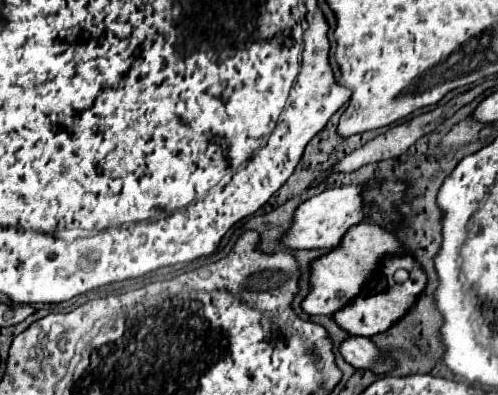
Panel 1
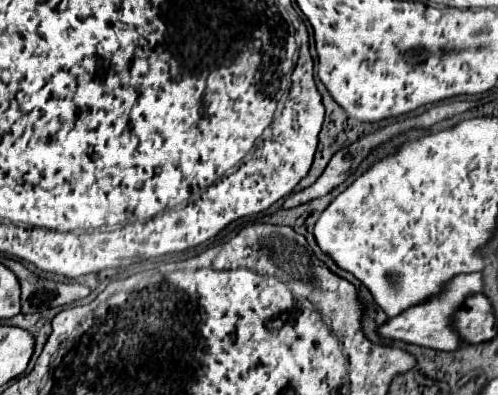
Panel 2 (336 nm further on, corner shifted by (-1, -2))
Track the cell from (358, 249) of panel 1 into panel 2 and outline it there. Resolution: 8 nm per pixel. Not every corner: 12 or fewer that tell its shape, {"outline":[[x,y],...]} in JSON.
{"outline":[[460,273],[434,299],[378,325],[394,341],[458,349],[450,311],[482,291],[480,273]]}

